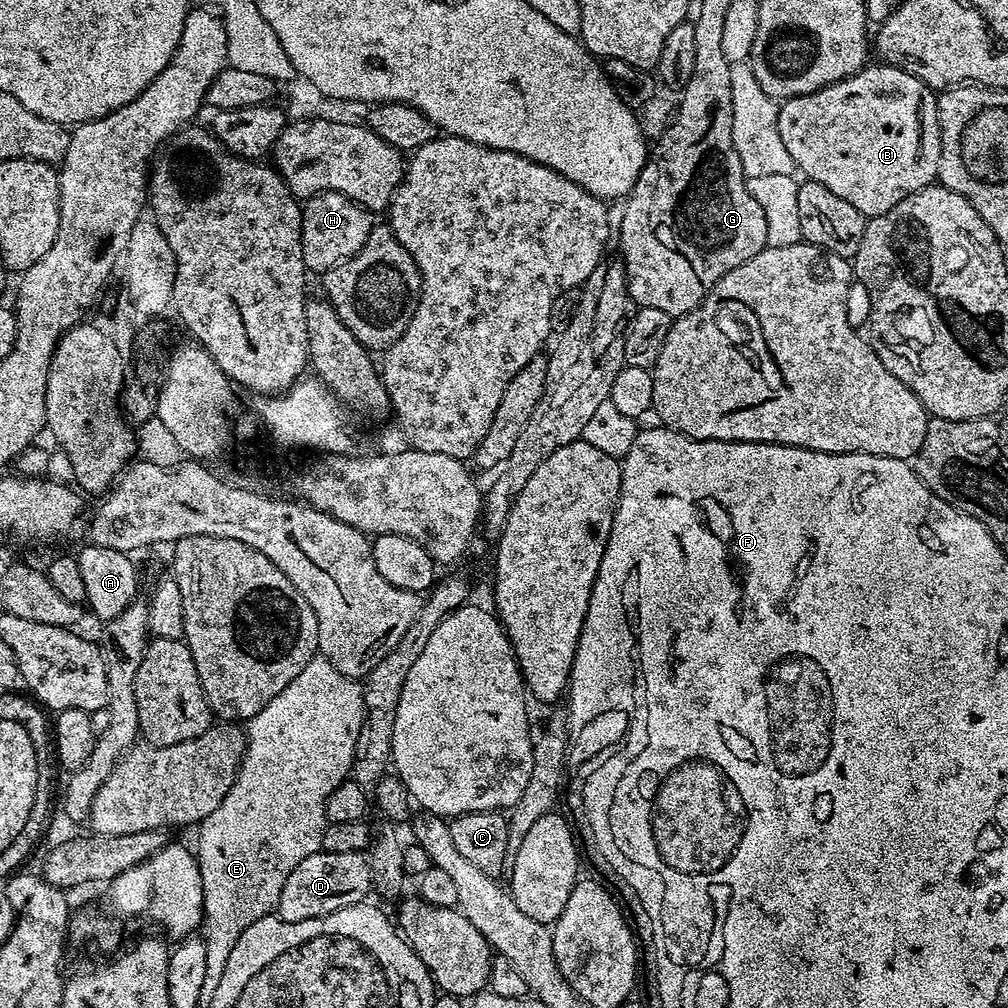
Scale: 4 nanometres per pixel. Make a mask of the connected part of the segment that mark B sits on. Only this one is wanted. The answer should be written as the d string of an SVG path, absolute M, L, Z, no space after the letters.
M883 62L874 64L864 67L861 72L847 76L846 79L834 82L822 90L814 90L810 94L802 94L783 101L779 105L777 114L778 134L781 135L786 150L790 152L795 167L800 172L804 171L803 175L807 179L822 182L822 186L826 186L826 190L834 190L834 194L838 194L838 198L846 198L846 202L850 202L850 206L854 206L854 210L858 210L866 218L886 214L894 206L898 206L898 202L902 202L902 198L922 190L927 184L937 183L938 158L940 157L940 127L938 126L938 110L936 109L937 93L927 84L923 84L914 74L907 72L905 68L894 68L891 64Z

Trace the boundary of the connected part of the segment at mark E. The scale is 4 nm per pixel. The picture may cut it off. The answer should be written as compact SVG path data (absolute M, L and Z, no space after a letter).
M317 654L254 718L246 724L244 761L236 775L234 786L222 798L222 806L200 821L194 843L194 855L200 861L202 890L204 891L204 919L202 921L206 946L206 978L202 981L201 1005L207 1006L222 982L222 970L230 959L230 950L242 938L242 934L254 922L271 916L282 894L282 886L294 866L302 858L321 851L324 830L330 821L326 814L326 802L339 784L349 779L360 727L364 725L364 690L353 677L343 676L329 660Z

